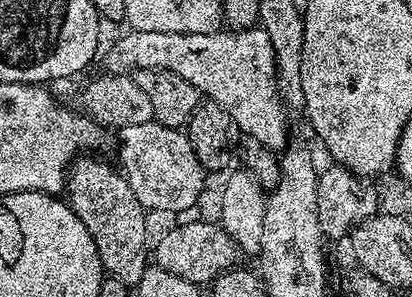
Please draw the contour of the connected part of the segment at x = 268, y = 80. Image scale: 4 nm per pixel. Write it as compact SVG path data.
M145 28L129 31L130 34L120 39L106 56L105 69L109 73L127 73L131 70L166 70L188 80L198 92L211 102L216 102L229 113L240 114L239 128L252 136L265 151L279 153L289 145L288 122L286 112L280 100L281 93L274 92L278 82L276 50L266 30L215 32L213 34L172 34L148 32Z

